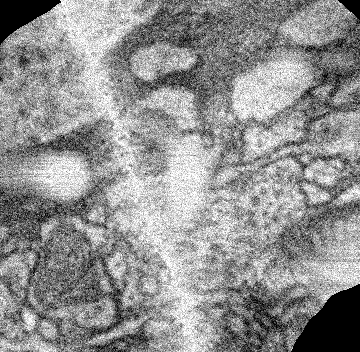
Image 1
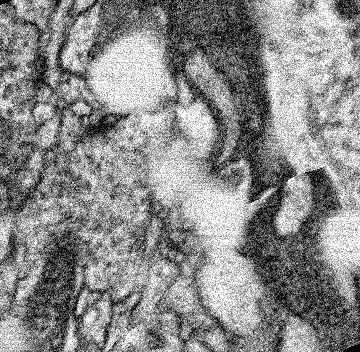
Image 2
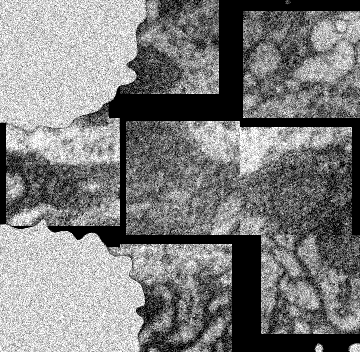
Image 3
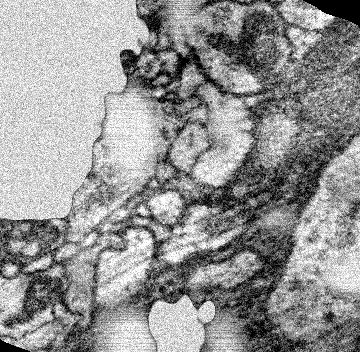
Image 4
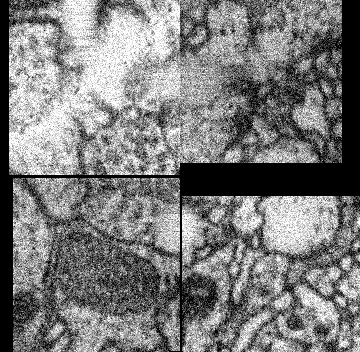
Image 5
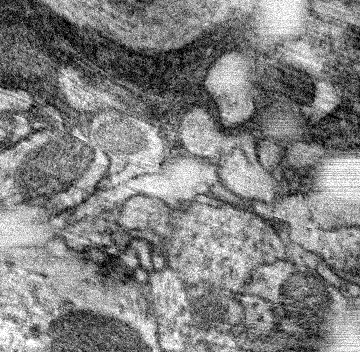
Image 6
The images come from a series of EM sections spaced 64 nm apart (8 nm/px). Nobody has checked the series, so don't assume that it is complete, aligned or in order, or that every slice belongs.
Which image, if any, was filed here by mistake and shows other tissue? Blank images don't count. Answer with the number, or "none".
5

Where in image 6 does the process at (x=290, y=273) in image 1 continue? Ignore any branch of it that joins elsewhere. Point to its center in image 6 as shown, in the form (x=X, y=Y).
(x=228, y=243)

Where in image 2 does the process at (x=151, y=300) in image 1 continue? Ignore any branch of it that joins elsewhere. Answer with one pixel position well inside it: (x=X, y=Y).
(x=71, y=129)

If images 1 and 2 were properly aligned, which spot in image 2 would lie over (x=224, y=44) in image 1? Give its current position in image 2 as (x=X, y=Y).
(x=289, y=265)

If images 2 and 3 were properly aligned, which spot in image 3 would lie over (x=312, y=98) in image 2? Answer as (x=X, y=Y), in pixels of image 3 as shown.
(x=95, y=118)

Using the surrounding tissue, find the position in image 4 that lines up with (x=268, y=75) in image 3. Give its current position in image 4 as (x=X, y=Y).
(x=159, y=203)

